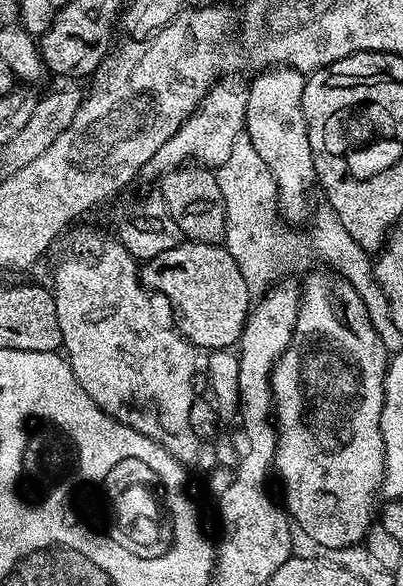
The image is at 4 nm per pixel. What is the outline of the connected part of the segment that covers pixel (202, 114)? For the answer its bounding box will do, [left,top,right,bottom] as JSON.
[141,81,247,177]

